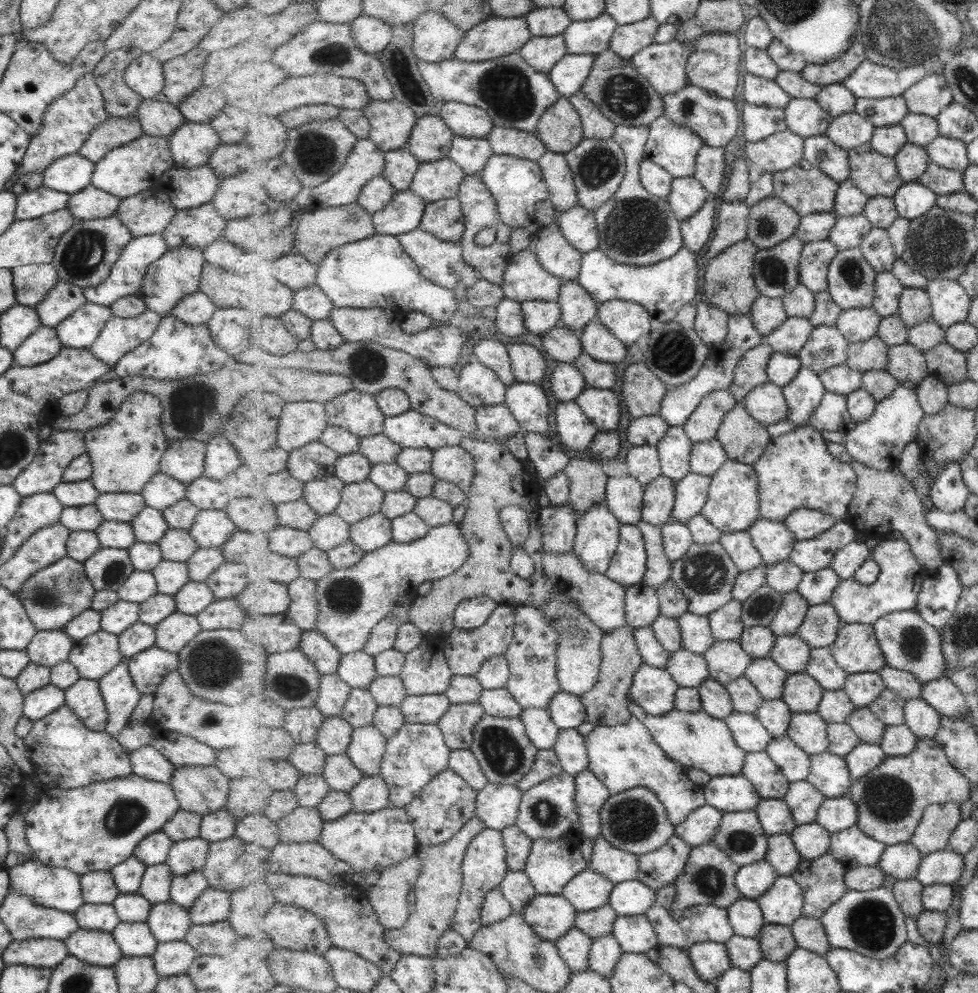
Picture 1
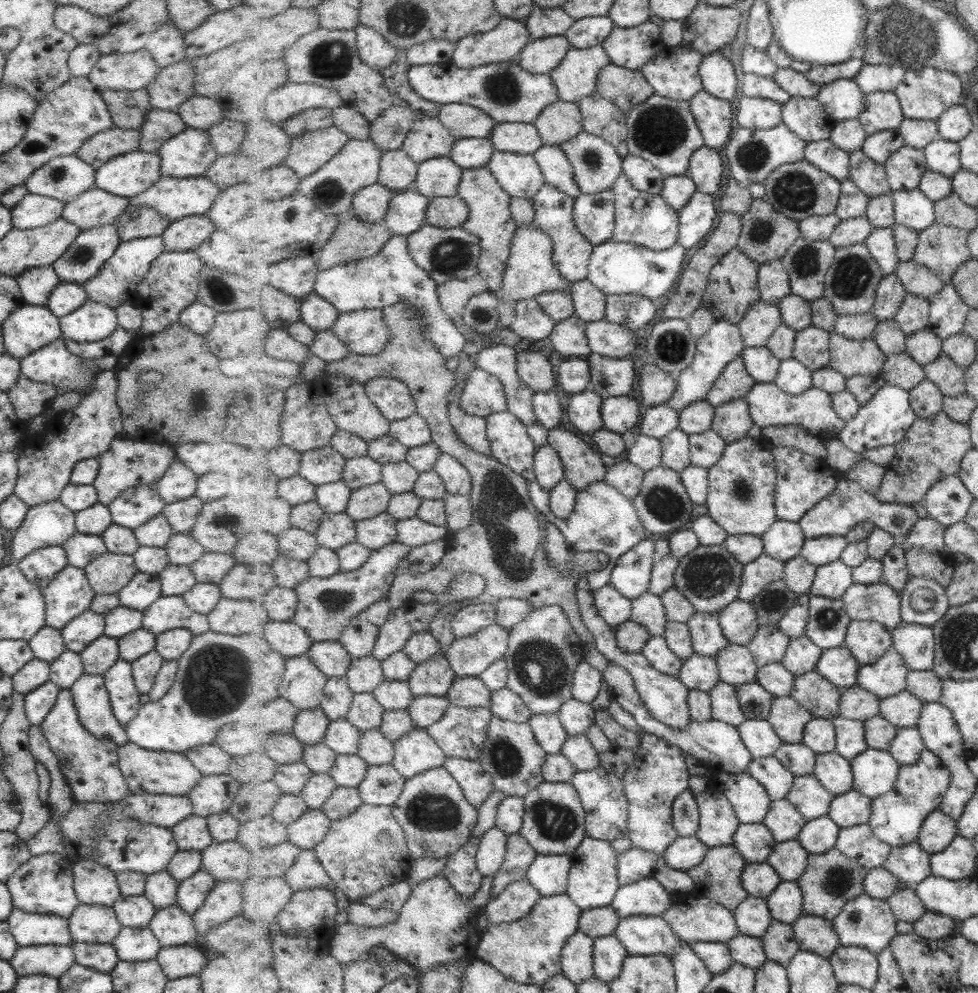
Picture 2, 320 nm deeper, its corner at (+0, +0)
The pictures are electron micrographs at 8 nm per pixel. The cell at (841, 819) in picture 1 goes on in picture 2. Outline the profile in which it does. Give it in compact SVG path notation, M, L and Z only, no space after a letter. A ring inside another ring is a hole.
M852 789L846 794L835 796L828 817L841 828L867 824L872 815L871 802L869 796Z

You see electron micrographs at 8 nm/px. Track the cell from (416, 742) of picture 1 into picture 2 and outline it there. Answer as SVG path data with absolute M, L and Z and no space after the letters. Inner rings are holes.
M415 728L407 737L394 742L395 759L392 766L407 780L423 772L444 767L447 754L437 745L426 729Z

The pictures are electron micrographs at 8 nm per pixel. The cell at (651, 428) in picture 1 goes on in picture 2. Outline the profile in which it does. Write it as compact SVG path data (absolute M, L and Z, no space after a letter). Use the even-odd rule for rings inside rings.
M670 404L648 407L643 415L640 430L643 434L662 439L680 428L680 412Z

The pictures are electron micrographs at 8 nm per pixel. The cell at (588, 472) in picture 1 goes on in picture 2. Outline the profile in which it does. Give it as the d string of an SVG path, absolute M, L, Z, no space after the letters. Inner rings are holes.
M559 426L550 429L549 444L562 457L566 479L579 490L585 490L591 483L606 480L609 468L605 467L601 456L586 440Z

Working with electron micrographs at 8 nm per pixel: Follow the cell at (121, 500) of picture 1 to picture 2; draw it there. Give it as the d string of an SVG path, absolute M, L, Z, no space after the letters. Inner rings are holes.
M155 483L138 484L134 487L122 490L108 505L106 505L110 512L112 523L133 530L134 528L145 524L154 516L159 515L166 504L157 494L154 485Z

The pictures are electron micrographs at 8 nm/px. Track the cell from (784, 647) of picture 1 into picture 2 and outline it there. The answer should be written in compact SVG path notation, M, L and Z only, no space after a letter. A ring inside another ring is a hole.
M805 634L790 641L790 646L782 663L795 676L799 676L816 670L823 651Z

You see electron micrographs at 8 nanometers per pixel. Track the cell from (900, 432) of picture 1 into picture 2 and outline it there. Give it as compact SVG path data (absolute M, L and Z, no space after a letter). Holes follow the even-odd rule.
M887 384L875 394L870 403L861 407L854 419L846 421L846 427L843 428L838 438L848 449L858 453L867 452L872 448L893 446L906 438L907 431L918 417L918 413L914 411L910 403L910 392Z

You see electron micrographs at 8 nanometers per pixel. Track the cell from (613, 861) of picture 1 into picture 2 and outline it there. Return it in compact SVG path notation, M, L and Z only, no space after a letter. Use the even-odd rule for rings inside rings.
M632 846L623 851L618 859L618 879L625 886L649 877L653 877L653 868L661 855Z

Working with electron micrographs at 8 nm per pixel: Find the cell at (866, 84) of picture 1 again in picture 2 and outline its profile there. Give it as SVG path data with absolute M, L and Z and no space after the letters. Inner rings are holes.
M866 64L854 80L863 92L894 92L903 82L907 68L887 64Z

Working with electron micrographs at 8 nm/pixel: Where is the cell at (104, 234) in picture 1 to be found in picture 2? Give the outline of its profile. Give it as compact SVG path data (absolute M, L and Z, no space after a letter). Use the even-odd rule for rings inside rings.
M114 224L80 231L63 255L51 264L60 281L83 284L97 276L120 240Z

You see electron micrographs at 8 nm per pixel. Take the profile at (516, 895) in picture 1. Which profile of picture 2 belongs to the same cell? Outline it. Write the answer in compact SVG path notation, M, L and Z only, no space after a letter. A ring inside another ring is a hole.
M521 879L509 884L498 897L491 899L485 906L489 924L515 922L527 917L542 893L529 879Z

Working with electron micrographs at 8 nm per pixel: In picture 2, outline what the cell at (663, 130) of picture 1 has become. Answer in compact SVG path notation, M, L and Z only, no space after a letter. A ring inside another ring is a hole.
M657 93L628 112L627 126L630 154L650 160L667 176L685 175L694 152L706 145L690 101L668 99Z

